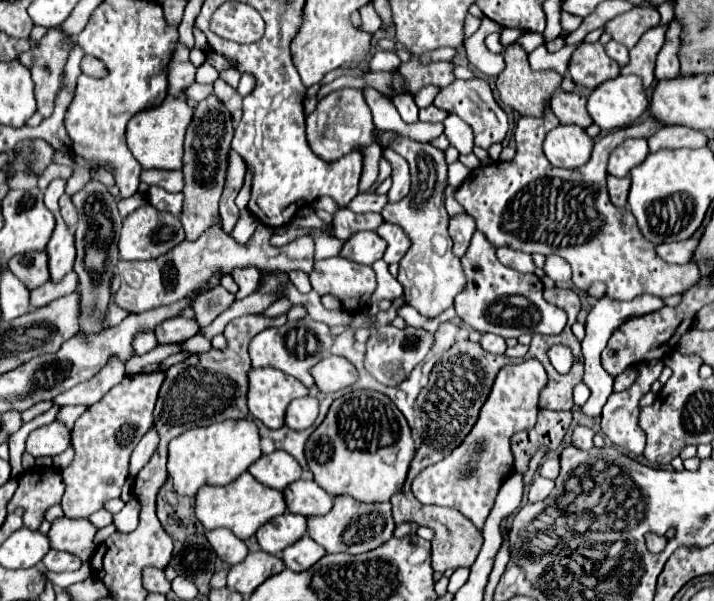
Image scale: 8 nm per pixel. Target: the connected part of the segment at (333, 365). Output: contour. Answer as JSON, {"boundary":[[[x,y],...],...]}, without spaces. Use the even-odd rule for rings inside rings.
{"boundary":[[[326,356],[310,368],[314,384],[320,392],[336,392],[354,384],[354,366],[342,356]]]}

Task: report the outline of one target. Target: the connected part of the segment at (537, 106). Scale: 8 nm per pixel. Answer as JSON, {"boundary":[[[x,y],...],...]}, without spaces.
{"boundary":[[[516,42],[506,46],[504,60],[506,60],[506,68],[498,74],[498,80],[496,80],[496,88],[498,88],[500,100],[506,106],[510,106],[512,110],[520,112],[522,116],[542,116],[544,102],[548,98],[552,98],[554,92],[560,88],[562,76],[558,72],[554,72],[554,70],[542,70],[542,72],[532,70],[530,64],[528,64],[526,50],[520,44],[516,44]]]}

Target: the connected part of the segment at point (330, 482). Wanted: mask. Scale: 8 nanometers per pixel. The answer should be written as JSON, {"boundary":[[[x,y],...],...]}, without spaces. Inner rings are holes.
{"boundary":[[[354,390],[332,402],[324,422],[310,434],[304,454],[314,482],[330,496],[350,494],[358,502],[388,502],[406,480],[414,442],[406,418],[388,396]]]}

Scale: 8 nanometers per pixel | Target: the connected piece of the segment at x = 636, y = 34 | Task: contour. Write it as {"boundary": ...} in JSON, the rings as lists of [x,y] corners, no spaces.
{"boundary":[[[636,6],[634,10],[616,16],[614,20],[606,22],[606,32],[620,44],[624,44],[626,48],[632,48],[640,36],[658,26],[660,14],[656,8],[652,6]]]}

